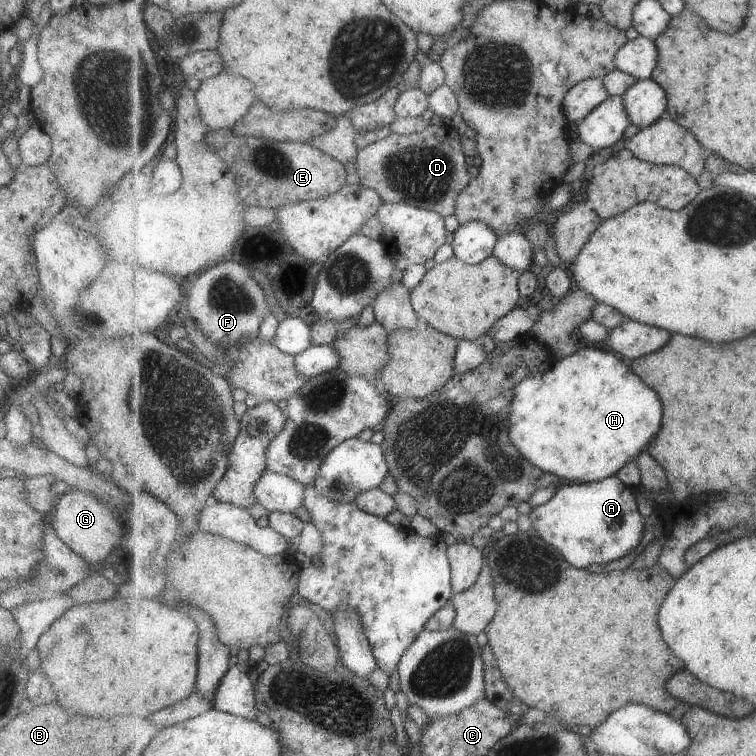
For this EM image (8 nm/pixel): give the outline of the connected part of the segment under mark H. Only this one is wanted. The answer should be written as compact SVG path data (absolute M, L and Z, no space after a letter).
M583 347L571 356L557 359L557 362L547 372L529 376L515 388L515 398L511 404L511 414L509 414L509 428L513 444L519 448L519 452L523 452L523 456L527 460L531 460L531 464L535 464L547 473L559 476L567 483L594 483L616 475L621 468L625 468L627 464L634 461L643 452L643 448L653 440L653 436L657 436L657 432L661 428L661 418L663 418L663 406L661 406L657 392L653 388L649 388L643 382L642 377L633 372L631 366L624 365L623 360L617 358L613 351Z

